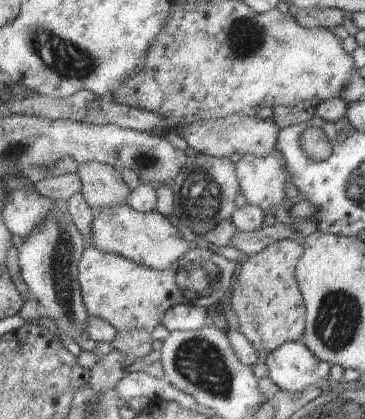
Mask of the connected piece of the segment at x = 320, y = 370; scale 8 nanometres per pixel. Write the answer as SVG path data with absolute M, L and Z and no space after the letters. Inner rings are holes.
M289 341L262 358L270 379L283 390L298 393L308 386L327 389L331 384L331 365L317 358L301 341Z

